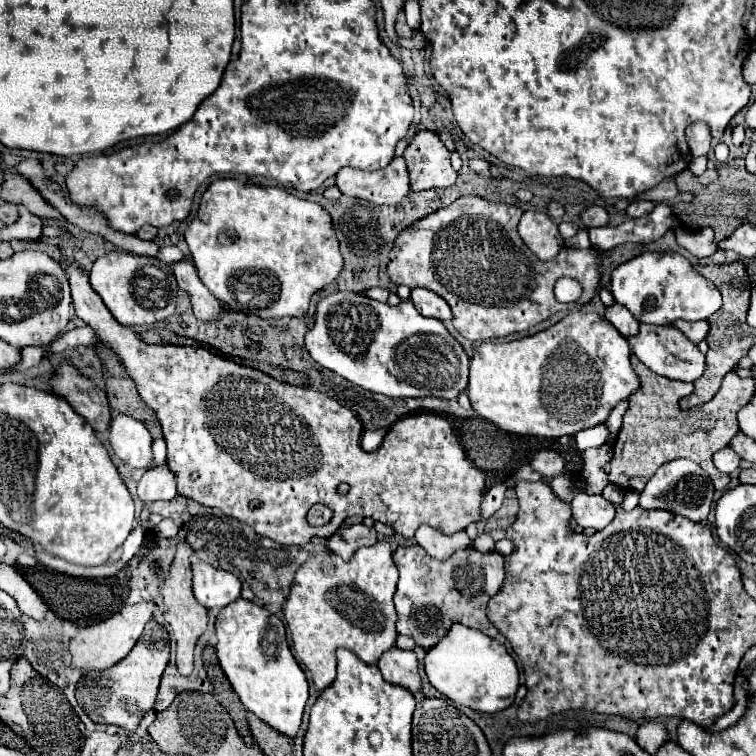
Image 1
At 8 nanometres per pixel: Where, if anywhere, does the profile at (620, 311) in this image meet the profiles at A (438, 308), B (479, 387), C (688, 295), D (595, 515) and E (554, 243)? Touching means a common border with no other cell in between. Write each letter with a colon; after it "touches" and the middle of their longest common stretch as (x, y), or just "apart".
A: apart
B: touches (613, 325)
C: touches (628, 310)
D: apart
E: apart

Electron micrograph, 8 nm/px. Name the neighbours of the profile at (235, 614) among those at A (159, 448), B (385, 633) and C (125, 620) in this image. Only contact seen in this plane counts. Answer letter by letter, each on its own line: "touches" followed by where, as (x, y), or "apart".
A: apart
B: touches (284, 622)
C: apart

